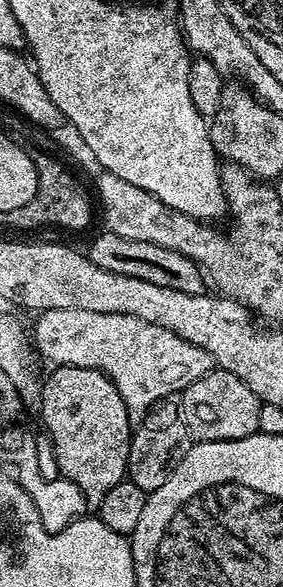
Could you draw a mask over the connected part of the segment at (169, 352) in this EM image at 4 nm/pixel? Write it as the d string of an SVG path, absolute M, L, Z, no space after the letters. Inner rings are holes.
M56 309L43 311L37 316L38 324L34 327L32 343L37 354L51 359L51 364L63 367L87 367L102 371L120 389L120 397L124 397L124 405L128 409L131 424L143 422L149 407L157 405L161 399L169 395L177 396L185 391L192 381L204 377L212 369L212 360L202 347L184 341L176 333L164 329L160 325L152 325L148 321L140 321L137 317L128 317L120 313L88 313L84 309Z

